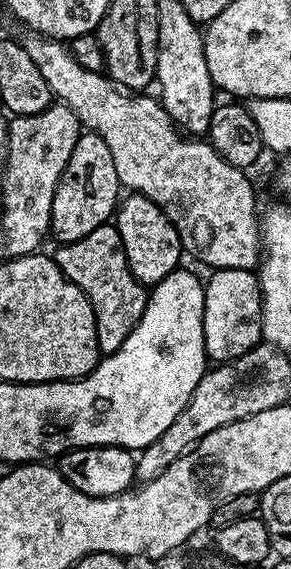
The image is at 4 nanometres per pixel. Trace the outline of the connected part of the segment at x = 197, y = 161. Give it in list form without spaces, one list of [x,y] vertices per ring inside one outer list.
[[[33,32],[23,35],[20,41],[24,52],[28,52],[28,56],[32,56],[32,61],[36,63],[36,68],[40,68],[40,76],[44,76],[55,99],[61,105],[72,108],[83,127],[89,133],[100,136],[104,144],[108,144],[112,160],[116,163],[119,183],[127,191],[144,195],[162,209],[164,216],[168,216],[168,220],[176,228],[183,251],[189,257],[191,254],[196,261],[210,266],[209,269],[212,270],[254,270],[261,263],[264,247],[260,202],[254,199],[254,186],[250,183],[251,175],[247,171],[228,164],[211,148],[209,141],[183,136],[157,97],[149,98],[149,93],[129,90],[119,82],[111,82],[105,73],[81,67],[76,56],[70,54],[70,47],[65,41],[46,38],[43,34]]]

